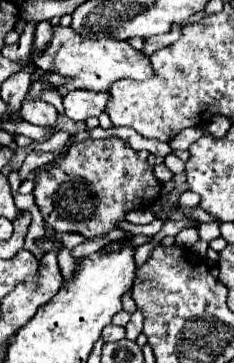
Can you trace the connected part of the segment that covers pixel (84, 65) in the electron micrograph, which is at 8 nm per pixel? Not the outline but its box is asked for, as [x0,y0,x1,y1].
[33,26,155,96]

